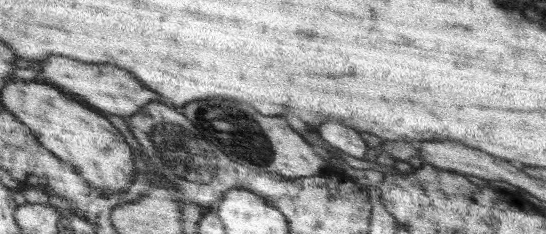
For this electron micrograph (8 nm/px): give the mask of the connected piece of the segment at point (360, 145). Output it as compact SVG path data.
M331 121L318 127L316 131L325 143L329 143L345 155L360 160L370 157L371 149L365 144L360 133L347 125L343 126L341 123Z

